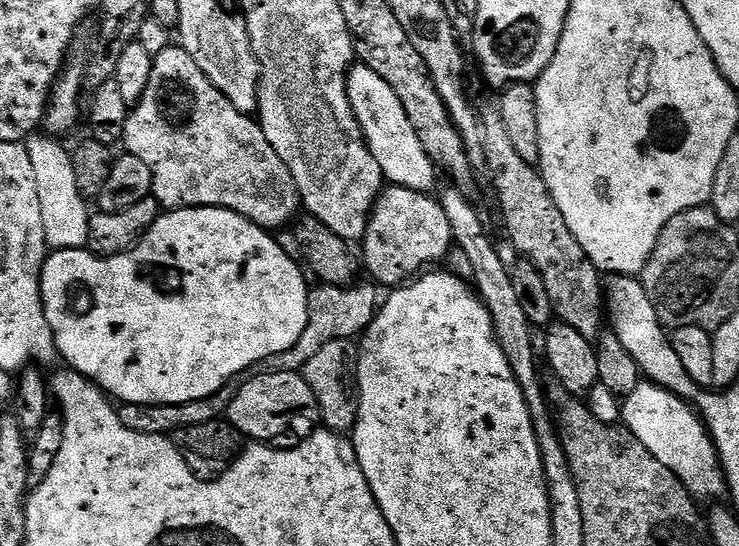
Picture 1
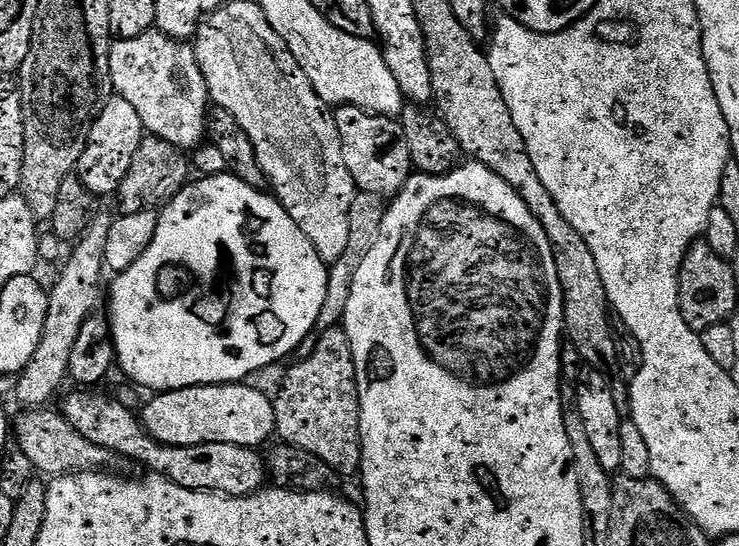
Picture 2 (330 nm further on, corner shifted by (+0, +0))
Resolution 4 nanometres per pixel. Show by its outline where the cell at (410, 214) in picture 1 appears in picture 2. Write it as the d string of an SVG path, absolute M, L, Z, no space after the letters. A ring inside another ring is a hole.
M349 104L337 107L334 115L342 138L342 159L357 189L385 198L395 198L414 174L410 146L399 119L375 116L372 112Z

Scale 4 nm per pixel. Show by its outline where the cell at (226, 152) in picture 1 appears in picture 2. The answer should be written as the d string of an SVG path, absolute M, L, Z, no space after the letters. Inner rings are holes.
M159 30L147 32L138 38L116 40L110 50L110 78L115 95L126 98L126 102L138 110L138 118L142 118L147 135L157 136L185 150L205 143L210 97L206 78L198 66L196 50L191 43L170 38Z

